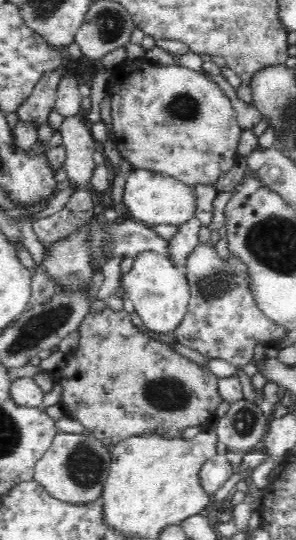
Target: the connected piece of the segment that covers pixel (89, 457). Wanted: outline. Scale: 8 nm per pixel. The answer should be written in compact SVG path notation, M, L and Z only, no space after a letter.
M58 431L52 444L34 465L33 480L38 482L52 497L69 503L89 503L100 499L104 482L108 478L111 453L92 434L63 433Z

